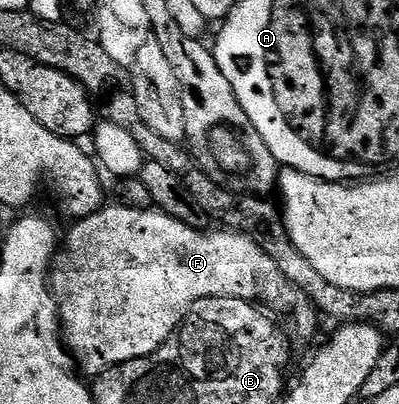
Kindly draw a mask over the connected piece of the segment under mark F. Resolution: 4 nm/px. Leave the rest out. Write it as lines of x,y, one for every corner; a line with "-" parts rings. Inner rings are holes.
119,204
105,205
98,212
79,219
73,226
76,227
69,232
68,239
65,242
63,239
62,249
52,259
50,289
52,297
56,300
56,310
60,314
62,341
69,355
74,359
75,365
78,367
81,375
95,376
106,372
112,366
150,356
155,350
164,346
166,339
187,318
188,313
192,310
192,306
198,304
198,300
206,300
207,298
246,298
249,300
261,298
265,302
265,304
263,303
265,307
273,306
274,309
281,310
284,314
289,314
296,321
302,333
308,334
316,326
318,311
313,306
312,301
294,284
290,284
290,280
286,280
286,276
282,276
278,264
274,264
274,260
270,260
270,256
266,256
266,252
262,252
262,248
253,238
247,238
244,234
233,234
223,228
216,228
213,234
208,234
209,231
207,229
196,230
193,226
182,224
158,209
135,210
134,208
126,208

